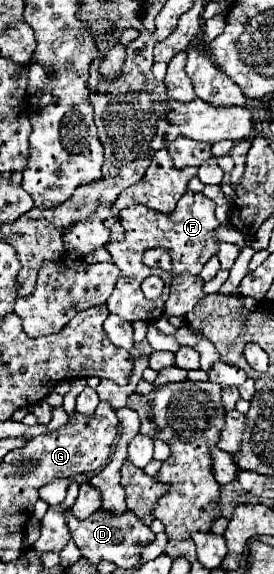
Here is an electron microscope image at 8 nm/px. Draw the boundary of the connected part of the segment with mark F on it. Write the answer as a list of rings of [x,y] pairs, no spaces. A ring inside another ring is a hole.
[[[186,191],[176,209],[170,215],[158,213],[154,209],[148,209],[144,205],[134,205],[122,211],[120,215],[122,219],[122,227],[126,229],[126,237],[124,241],[116,241],[110,243],[106,249],[112,255],[112,263],[118,265],[120,269],[120,279],[110,295],[110,299],[106,301],[106,307],[110,313],[120,315],[126,321],[156,321],[164,315],[164,303],[168,299],[170,293],[170,283],[174,279],[174,275],[180,273],[192,273],[198,275],[204,267],[204,263],[218,253],[218,239],[214,237],[214,229],[220,225],[216,215],[214,215],[214,201],[208,199],[204,193],[194,193],[194,191]],[[162,247],[168,251],[170,259],[172,259],[172,271],[166,273],[160,267],[148,267],[142,263],[142,257],[148,249],[156,249]],[[148,275],[158,275],[164,279],[164,291],[158,299],[146,299],[144,293],[140,291],[140,283],[148,277]]]

